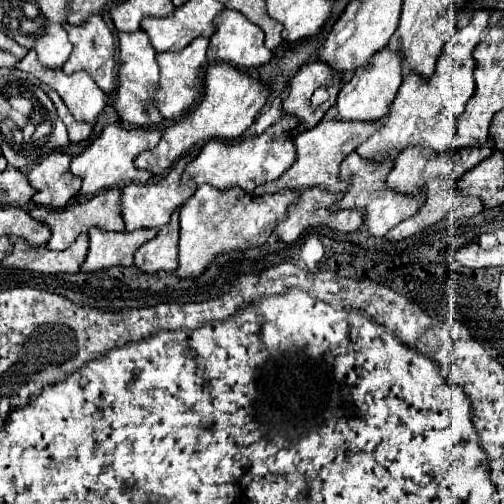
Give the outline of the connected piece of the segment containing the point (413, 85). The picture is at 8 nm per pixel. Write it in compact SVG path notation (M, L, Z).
M475 11L475 17L449 39L443 49L443 55L437 59L437 69L429 79L421 79L417 73L407 73L397 91L397 97L391 105L387 123L377 129L363 145L357 147L357 153L367 159L381 159L389 149L405 149L413 145L429 147L437 153L449 151L453 145L453 135L457 119L465 109L469 97L475 93L475 59L473 49L481 41L483 31L489 25L489 11Z

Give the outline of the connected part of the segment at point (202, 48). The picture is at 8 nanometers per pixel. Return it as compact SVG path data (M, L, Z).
M197 37L185 47L185 51L157 53L159 83L157 83L157 91L155 91L155 101L157 101L159 113L165 119L181 117L193 103L199 101L199 97L201 97L201 75L203 75L203 69L207 65L207 59L205 59L207 45L209 45L207 37Z

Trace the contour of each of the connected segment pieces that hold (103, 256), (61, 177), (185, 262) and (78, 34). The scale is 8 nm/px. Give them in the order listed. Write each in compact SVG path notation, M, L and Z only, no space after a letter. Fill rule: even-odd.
M93 227L89 231L89 239L91 239L89 255L81 265L81 271L89 273L113 265L133 265L135 251L143 243L153 239L157 233L159 229L137 229L133 233L115 233Z
M57 151L43 159L29 173L29 181L37 189L37 193L31 199L33 203L61 209L69 203L69 199L73 199L73 195L81 191L81 177L69 171L71 159L73 155Z
M201 185L195 195L181 207L181 239L179 239L179 277L197 277L219 253L233 249L259 247L275 231L279 219L285 219L287 207L299 201L299 191L281 189L271 195L253 197L239 187L217 191L211 185Z
M93 15L91 19L87 19L87 23L83 25L69 25L65 23L63 25L65 31L69 33L69 41L73 45L73 51L69 55L69 59L63 63L63 71L67 75L71 73L77 73L77 71L87 71L95 83L105 91L105 93L111 93L115 89L115 77L117 77L117 71L115 71L115 59L113 59L113 53L115 53L115 45L113 45L113 35L111 31L107 29L105 21L101 19L101 15Z

